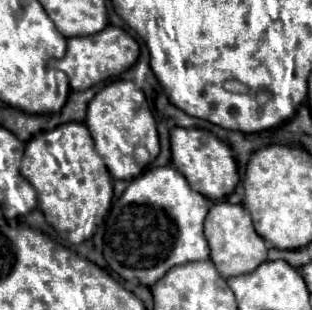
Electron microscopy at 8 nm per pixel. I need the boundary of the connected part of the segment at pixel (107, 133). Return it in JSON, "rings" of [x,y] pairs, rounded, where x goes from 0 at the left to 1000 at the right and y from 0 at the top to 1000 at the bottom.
{"rings":[[[375,255],[337,274],[279,345],[272,403],[285,410],[304,474],[362,577],[426,577],[458,552],[458,539],[446,539],[433,519],[433,474],[458,468],[490,513],[510,500],[510,435],[490,365],[433,365],[439,352],[452,352],[452,339],[465,339],[458,294],[426,261]]]}

